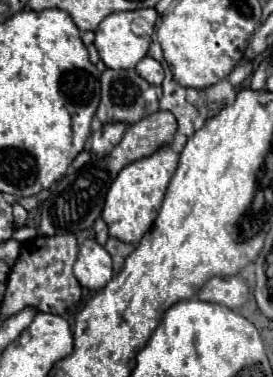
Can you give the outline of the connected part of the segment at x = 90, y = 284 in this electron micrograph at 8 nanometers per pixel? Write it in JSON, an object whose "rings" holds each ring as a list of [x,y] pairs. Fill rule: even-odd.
{"rings":[[[86,239],[80,245],[78,259],[74,265],[74,277],[86,289],[102,289],[112,279],[112,259],[108,251],[96,243],[96,239]]]}

